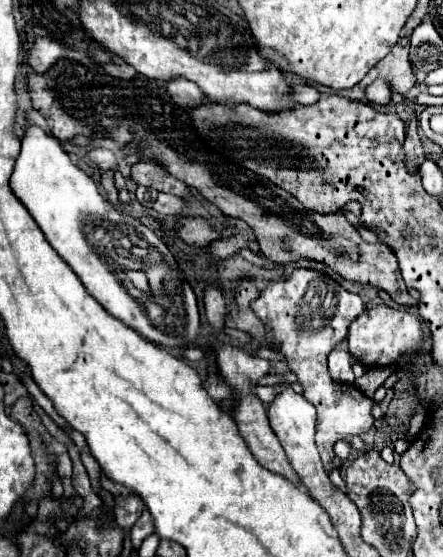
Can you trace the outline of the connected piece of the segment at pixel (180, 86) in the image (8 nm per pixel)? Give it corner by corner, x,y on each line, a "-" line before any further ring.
170,79
170,83
166,83
166,89
174,103
178,103
180,107
196,107
206,99
198,85
186,79

